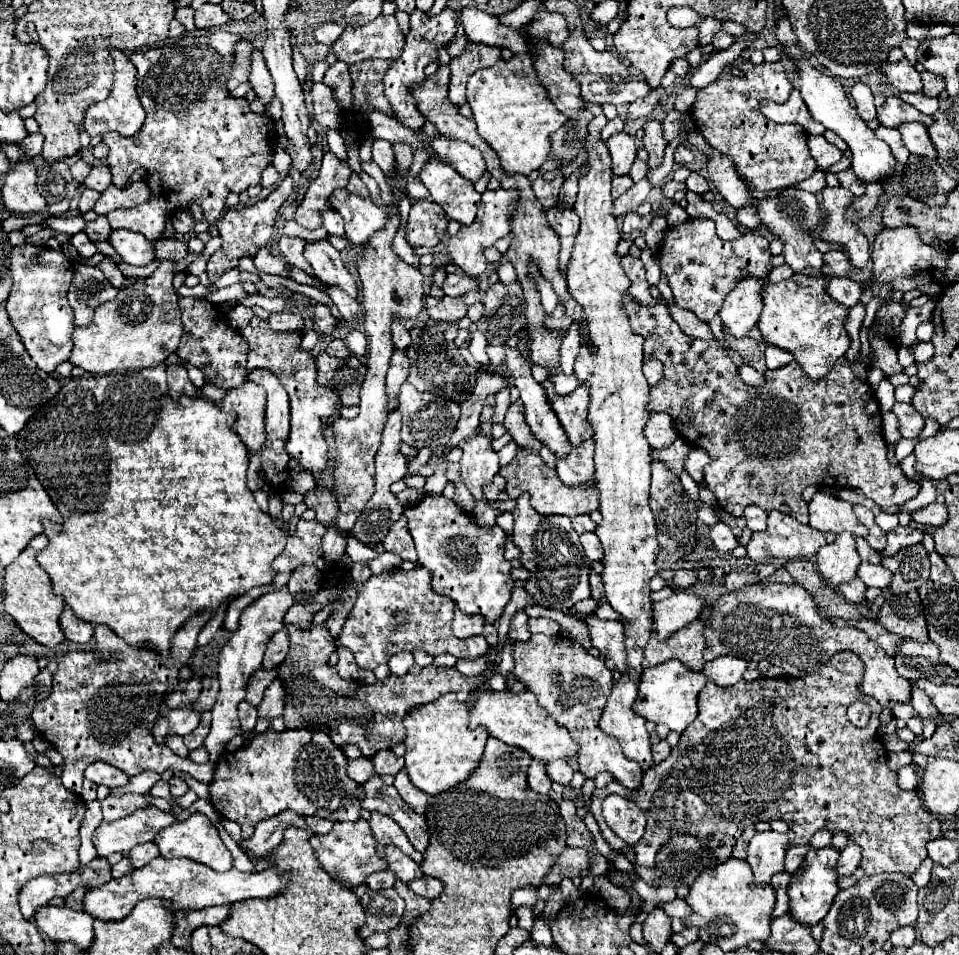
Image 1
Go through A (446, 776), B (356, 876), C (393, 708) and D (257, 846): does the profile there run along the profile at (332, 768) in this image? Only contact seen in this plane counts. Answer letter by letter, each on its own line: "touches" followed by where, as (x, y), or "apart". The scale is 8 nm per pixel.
A: apart
B: touches (347, 820)
C: touches (316, 731)
D: touches (273, 816)

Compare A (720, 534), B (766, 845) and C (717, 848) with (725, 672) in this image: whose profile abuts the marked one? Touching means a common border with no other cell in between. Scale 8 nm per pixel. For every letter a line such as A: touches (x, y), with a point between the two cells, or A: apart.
A: apart
B: apart
C: touches (723, 686)

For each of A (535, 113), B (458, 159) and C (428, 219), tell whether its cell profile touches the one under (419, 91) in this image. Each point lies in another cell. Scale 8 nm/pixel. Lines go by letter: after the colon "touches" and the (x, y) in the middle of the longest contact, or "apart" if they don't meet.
A: touches (488, 144)
B: touches (471, 146)
C: apart

